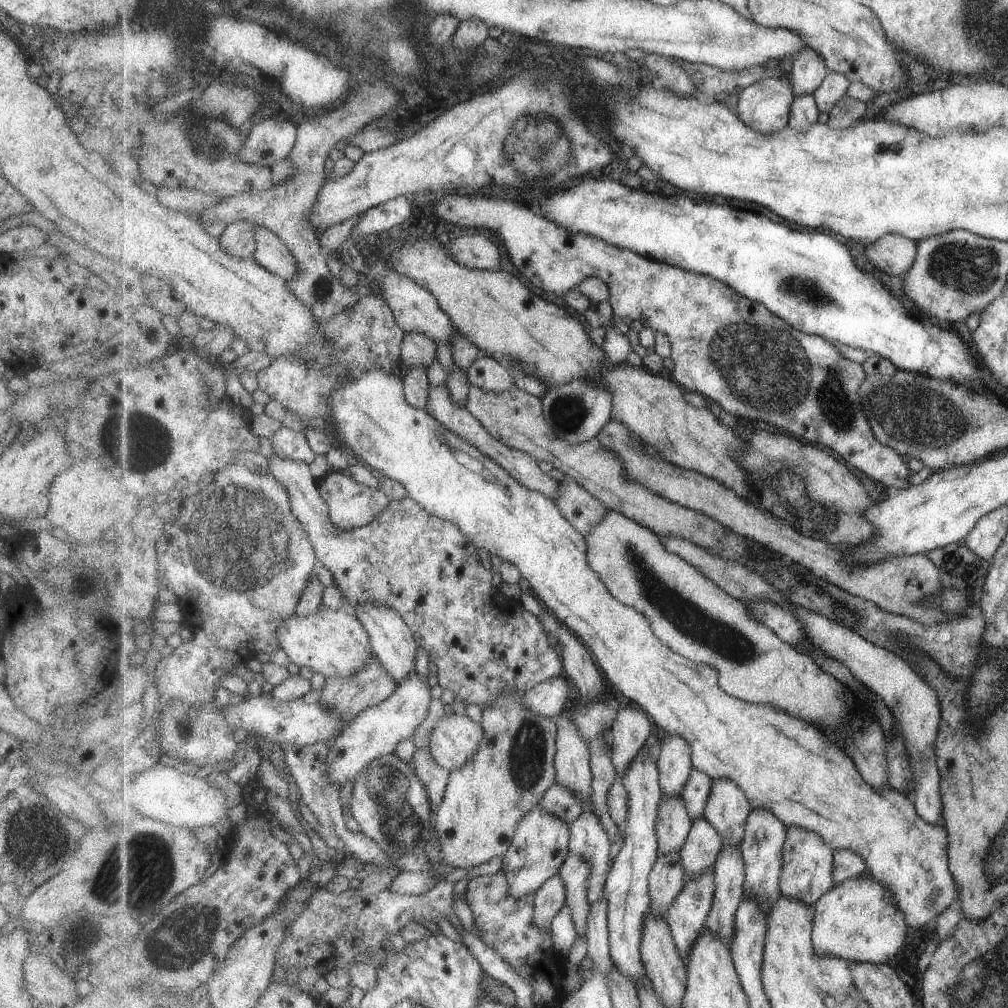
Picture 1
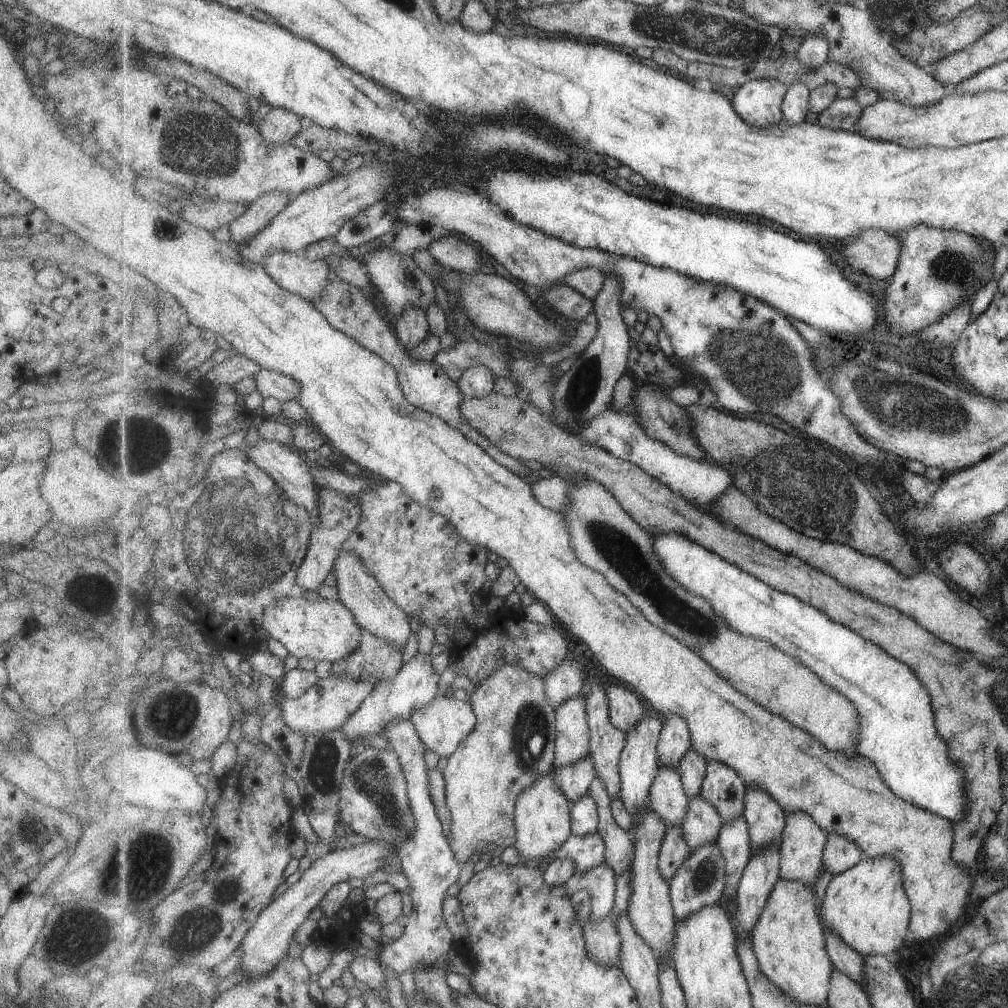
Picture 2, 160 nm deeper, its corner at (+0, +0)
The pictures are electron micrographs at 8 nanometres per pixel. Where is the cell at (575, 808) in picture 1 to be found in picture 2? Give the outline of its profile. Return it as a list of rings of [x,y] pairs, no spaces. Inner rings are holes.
[[[587,756],[577,764],[555,767],[551,774],[561,786],[566,798],[571,804],[575,804],[579,798],[589,794],[593,780],[596,778],[596,769],[591,757]]]

